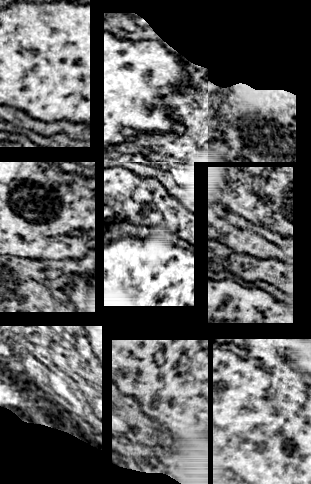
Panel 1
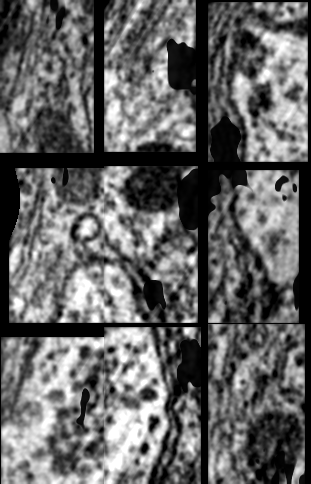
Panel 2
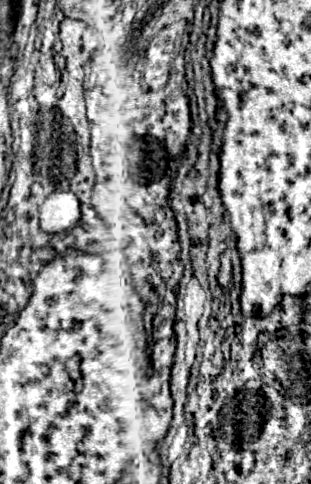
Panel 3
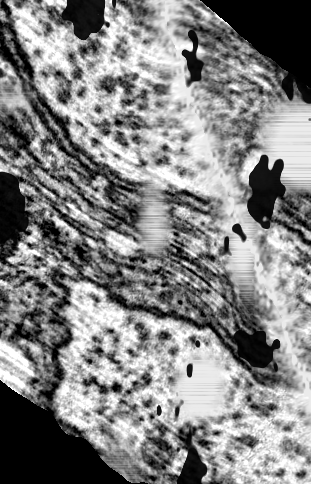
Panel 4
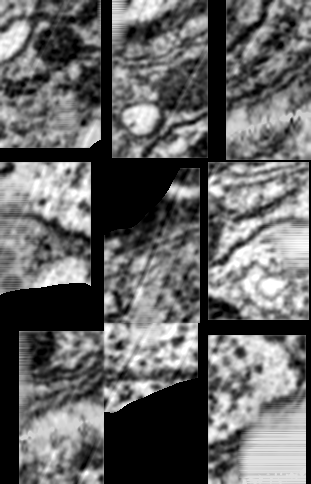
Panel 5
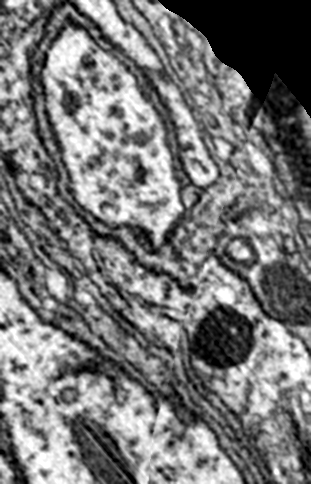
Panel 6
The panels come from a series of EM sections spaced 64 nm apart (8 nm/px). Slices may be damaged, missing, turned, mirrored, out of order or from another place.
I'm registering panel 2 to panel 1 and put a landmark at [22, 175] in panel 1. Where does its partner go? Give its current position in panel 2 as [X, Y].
[182, 147]

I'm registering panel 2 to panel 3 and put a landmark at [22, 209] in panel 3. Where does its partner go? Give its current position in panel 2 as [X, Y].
[53, 229]

